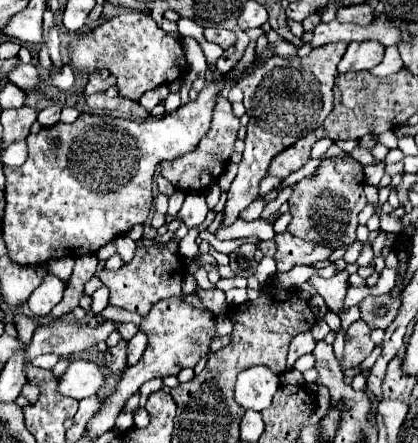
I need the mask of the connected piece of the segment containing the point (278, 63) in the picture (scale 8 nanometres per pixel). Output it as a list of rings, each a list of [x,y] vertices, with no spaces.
[[[346,42],[326,44],[314,48],[306,58],[274,56],[268,58],[268,62],[256,66],[252,74],[242,78],[238,88],[244,92],[244,106],[250,122],[246,126],[246,148],[240,160],[240,170],[228,190],[228,200],[222,210],[222,226],[236,222],[240,212],[258,198],[258,186],[268,172],[268,162],[272,162],[272,158],[280,154],[280,150],[322,126],[332,110],[332,88],[338,74],[336,66],[344,56],[346,46]]]

